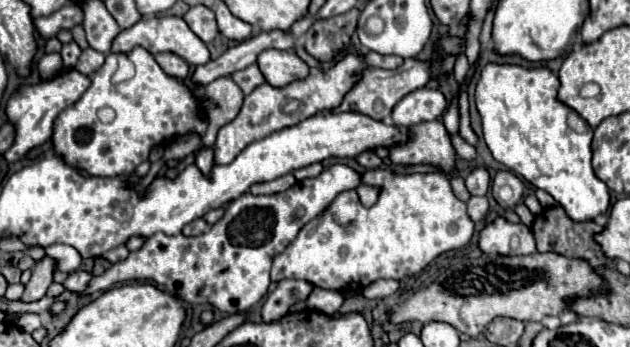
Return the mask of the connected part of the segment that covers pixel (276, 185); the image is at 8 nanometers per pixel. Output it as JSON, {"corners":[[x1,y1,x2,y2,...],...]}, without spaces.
{"corners":[[284,174,276,180,268,180,268,182,258,182,250,188,252,194,278,194,278,192,284,192,288,190,292,184,296,182,296,178,292,174]]}

